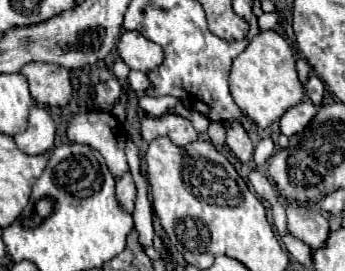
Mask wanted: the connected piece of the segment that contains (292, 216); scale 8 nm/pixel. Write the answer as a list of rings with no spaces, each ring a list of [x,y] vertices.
[[[287,204],[285,214],[289,232],[299,240],[303,240],[307,246],[317,248],[325,242],[329,234],[329,222],[317,210],[299,204]]]

